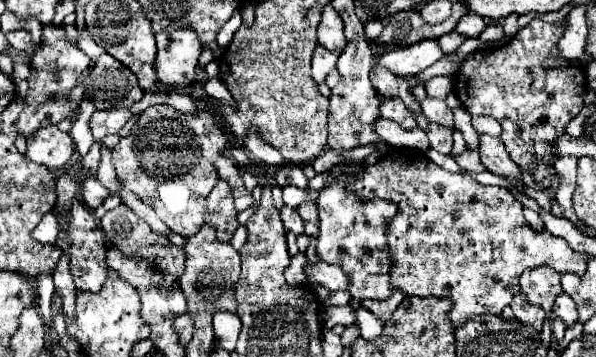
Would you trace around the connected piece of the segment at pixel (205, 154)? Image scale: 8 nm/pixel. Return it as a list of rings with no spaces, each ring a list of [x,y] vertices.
[[[152,105],[144,113],[140,113],[130,135],[120,139],[120,143],[112,149],[112,163],[128,191],[138,195],[144,203],[148,203],[174,233],[182,237],[190,237],[206,223],[204,221],[206,197],[212,191],[212,187],[218,183],[214,161],[224,151],[226,145],[228,139],[212,113],[198,111],[194,115],[188,115],[168,105]]]

